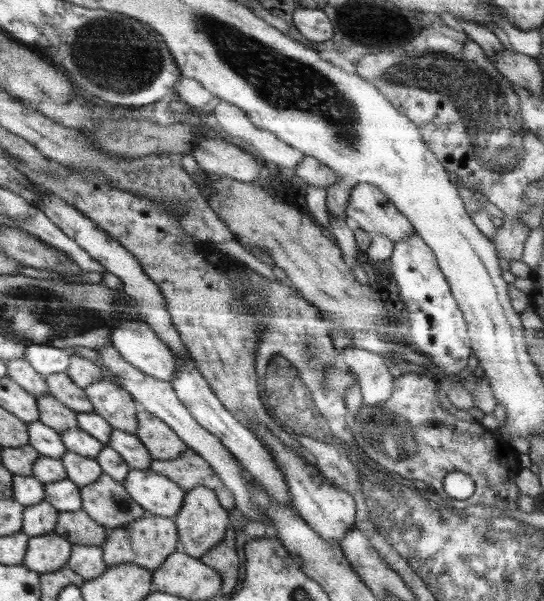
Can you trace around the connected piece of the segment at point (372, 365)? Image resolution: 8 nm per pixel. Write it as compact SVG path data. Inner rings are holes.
M348 345L340 351L338 358L350 368L352 374L356 374L364 405L378 406L390 397L394 378L380 353L372 355L364 349Z

